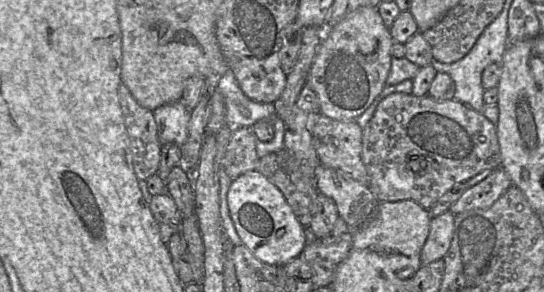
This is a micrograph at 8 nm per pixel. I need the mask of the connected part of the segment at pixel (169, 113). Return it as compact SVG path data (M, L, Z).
M181 101L159 106L153 110L161 145L173 143L181 147L188 138L192 110Z

